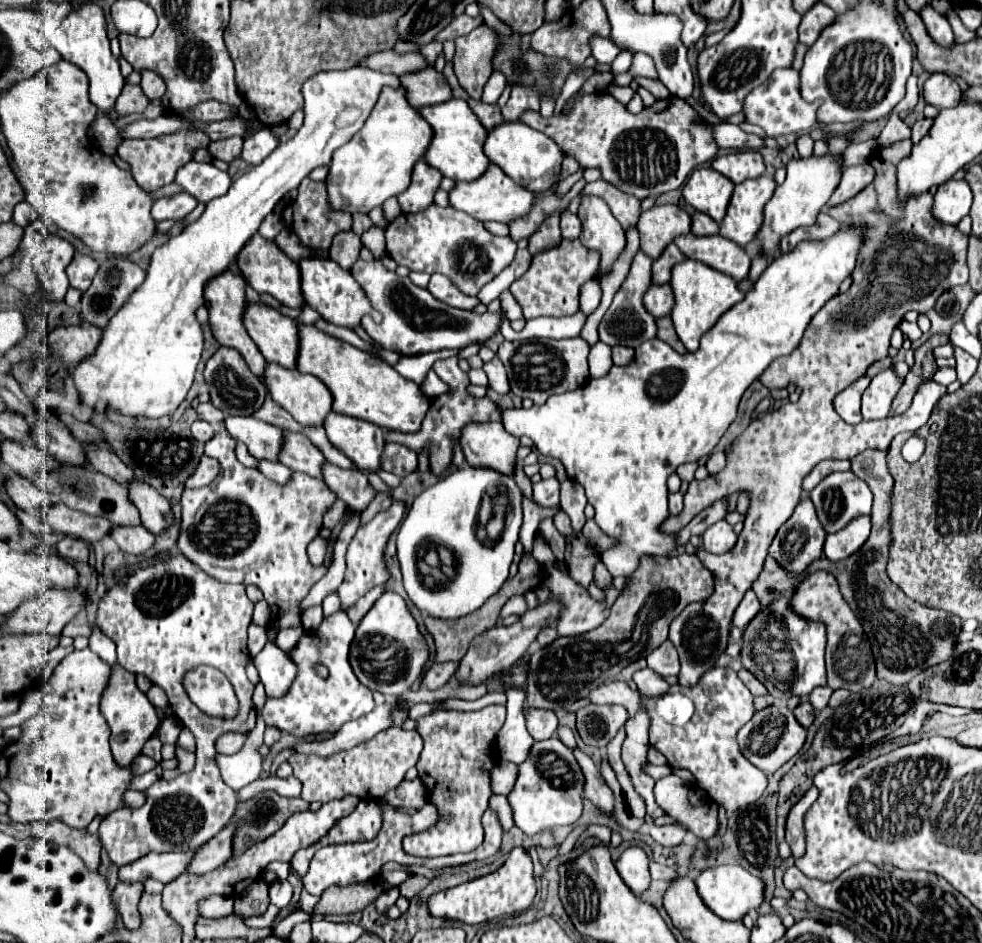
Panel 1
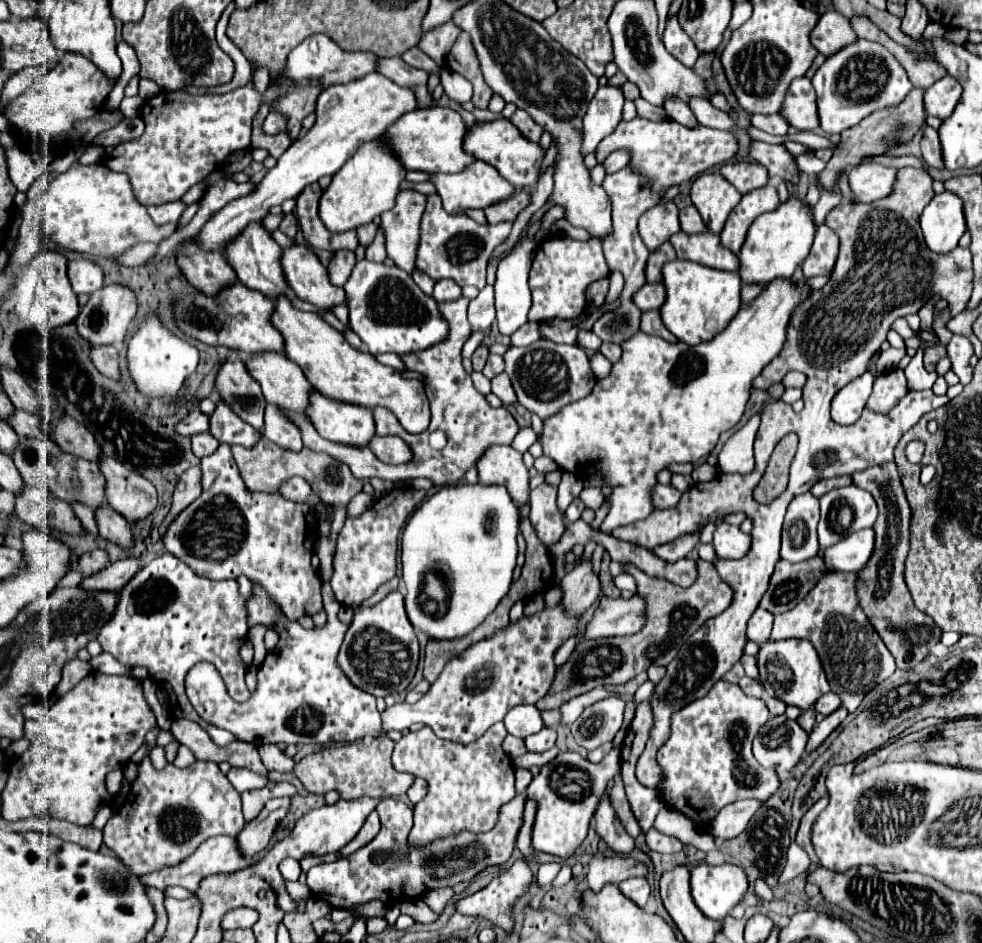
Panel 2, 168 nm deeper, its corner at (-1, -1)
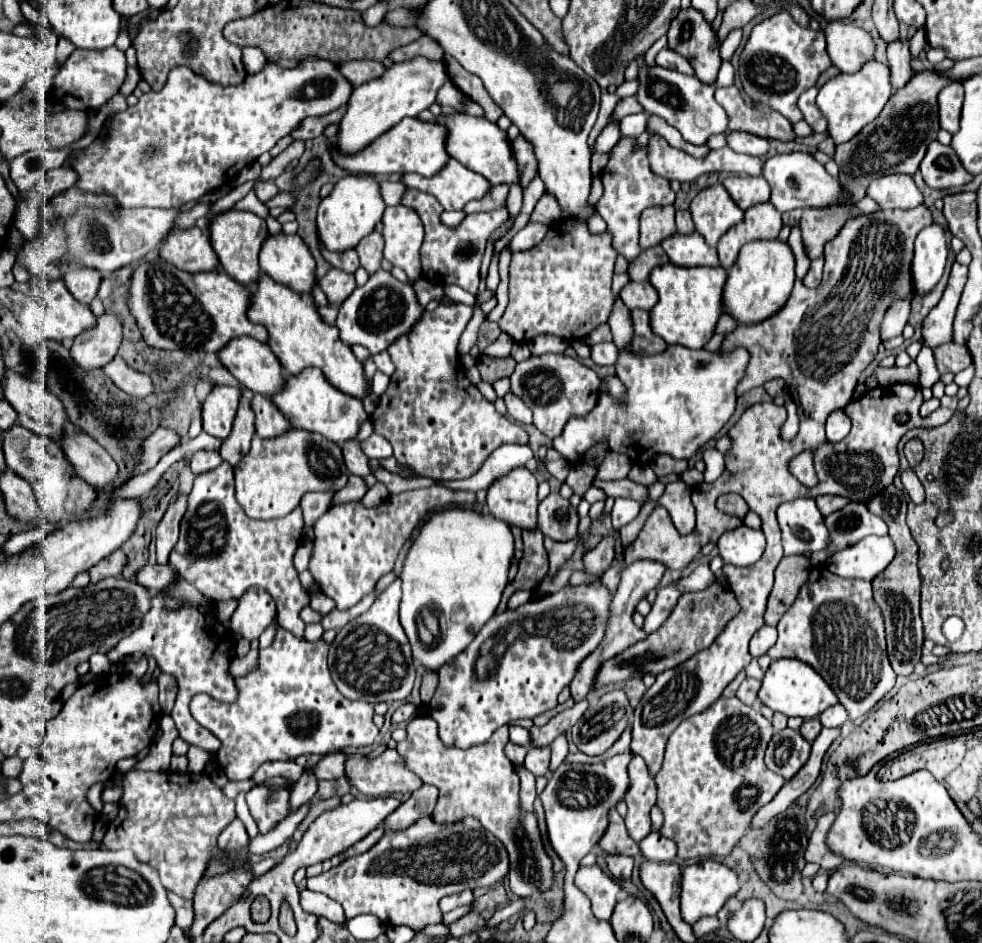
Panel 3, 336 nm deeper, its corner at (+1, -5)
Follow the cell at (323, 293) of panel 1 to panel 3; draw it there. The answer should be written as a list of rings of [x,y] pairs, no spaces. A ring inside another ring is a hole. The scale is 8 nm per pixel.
[[[282,231],[276,235],[270,235],[260,251],[260,269],[268,273],[276,283],[288,285],[290,289],[298,293],[310,293],[312,287],[316,285],[314,277],[314,257],[310,255],[306,243],[298,235],[284,235]]]

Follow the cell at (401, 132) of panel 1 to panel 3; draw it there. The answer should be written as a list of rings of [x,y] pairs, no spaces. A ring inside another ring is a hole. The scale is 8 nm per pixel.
[[[346,175],[334,185],[334,191],[326,199],[322,199],[318,207],[318,217],[316,217],[318,241],[328,251],[336,253],[354,249],[362,237],[374,231],[376,223],[382,219],[384,209],[386,205],[382,201],[378,181],[372,175]]]

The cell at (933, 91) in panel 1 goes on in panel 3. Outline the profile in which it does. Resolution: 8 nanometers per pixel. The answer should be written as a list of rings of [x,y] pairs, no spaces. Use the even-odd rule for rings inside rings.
[[[952,83],[940,91],[940,127],[948,133],[958,131],[960,123],[960,109],[964,101],[964,87],[962,83]]]

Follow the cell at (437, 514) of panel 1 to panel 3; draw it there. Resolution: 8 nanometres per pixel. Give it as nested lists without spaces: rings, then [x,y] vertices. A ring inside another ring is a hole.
[[[446,509],[442,513],[434,513],[424,527],[420,529],[420,535],[416,537],[404,569],[400,573],[402,579],[402,601],[400,601],[400,623],[404,627],[404,633],[408,635],[408,641],[412,645],[412,657],[426,669],[438,673],[442,665],[454,665],[454,659],[474,641],[476,633],[488,623],[488,619],[496,613],[498,603],[502,599],[502,591],[508,583],[508,567],[514,555],[514,537],[508,527],[508,523],[492,517],[492,513],[480,513],[472,509]],[[422,609],[438,611],[446,621],[446,633],[442,641],[434,647],[426,647],[418,639],[416,631],[416,619],[422,613]]]

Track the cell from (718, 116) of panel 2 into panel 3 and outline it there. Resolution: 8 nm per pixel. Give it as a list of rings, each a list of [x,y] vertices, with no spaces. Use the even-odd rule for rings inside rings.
[[[728,133],[728,145],[730,149],[738,151],[738,153],[746,153],[752,157],[766,157],[770,151],[770,143],[762,137],[750,135],[750,133]]]

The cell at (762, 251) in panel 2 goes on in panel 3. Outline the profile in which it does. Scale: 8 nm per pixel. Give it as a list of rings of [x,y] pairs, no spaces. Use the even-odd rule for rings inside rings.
[[[754,241],[740,249],[736,265],[728,271],[724,285],[724,313],[734,317],[738,325],[758,325],[780,311],[788,301],[794,285],[794,255],[788,243]]]

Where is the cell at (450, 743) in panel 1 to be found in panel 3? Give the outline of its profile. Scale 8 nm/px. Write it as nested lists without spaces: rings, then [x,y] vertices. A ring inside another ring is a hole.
[[[430,715],[414,717],[406,727],[406,739],[398,743],[396,751],[406,761],[408,769],[414,771],[424,783],[438,787],[440,799],[432,813],[432,819],[438,823],[456,823],[464,817],[476,817],[484,829],[494,833],[510,857],[508,885],[516,897],[530,897],[532,893],[548,891],[554,883],[552,861],[544,851],[538,821],[534,813],[520,809],[518,797],[518,775],[514,765],[504,755],[504,745],[508,743],[508,727],[500,727],[494,735],[470,749],[444,747],[438,737],[438,725]]]

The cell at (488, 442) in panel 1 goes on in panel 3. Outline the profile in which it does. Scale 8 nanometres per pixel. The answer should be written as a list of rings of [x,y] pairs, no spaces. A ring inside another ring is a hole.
[[[526,467],[512,469],[488,489],[486,509],[510,527],[534,531],[538,527],[538,481]]]

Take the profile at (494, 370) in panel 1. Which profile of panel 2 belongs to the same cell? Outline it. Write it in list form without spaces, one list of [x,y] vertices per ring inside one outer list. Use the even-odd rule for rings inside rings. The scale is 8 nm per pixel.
[[[500,373],[498,377],[492,379],[492,393],[496,397],[500,397],[502,403],[514,403],[516,401],[516,393],[512,389],[510,379],[506,377],[506,373]]]

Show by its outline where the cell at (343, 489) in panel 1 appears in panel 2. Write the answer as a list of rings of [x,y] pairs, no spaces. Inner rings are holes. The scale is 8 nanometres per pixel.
[[[266,437],[254,447],[254,449],[244,449],[240,445],[234,445],[232,447],[234,451],[234,461],[240,469],[240,475],[246,483],[246,487],[250,491],[268,491],[268,493],[274,493],[278,491],[278,485],[284,481],[284,479],[290,479],[294,475],[300,475],[304,477],[310,487],[314,489],[314,493],[324,501],[324,503],[330,503],[330,505],[346,505],[356,493],[362,491],[362,481],[356,479],[348,465],[328,457],[326,453],[314,453],[310,449],[302,449],[300,453],[292,453],[292,451],[284,451],[280,449],[278,445],[274,445],[272,441],[266,441]]]

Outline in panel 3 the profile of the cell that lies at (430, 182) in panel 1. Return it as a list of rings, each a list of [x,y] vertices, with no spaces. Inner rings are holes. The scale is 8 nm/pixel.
[[[402,205],[386,207],[382,223],[384,257],[394,267],[404,269],[406,275],[416,281],[420,277],[420,245],[424,237],[418,213]]]

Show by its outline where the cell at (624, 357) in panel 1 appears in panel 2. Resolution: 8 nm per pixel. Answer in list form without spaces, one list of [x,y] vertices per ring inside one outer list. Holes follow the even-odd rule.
[[[602,343],[600,353],[602,353],[606,359],[610,359],[610,361],[614,363],[614,361],[618,361],[618,359],[622,357],[622,347],[616,345],[616,343]]]

